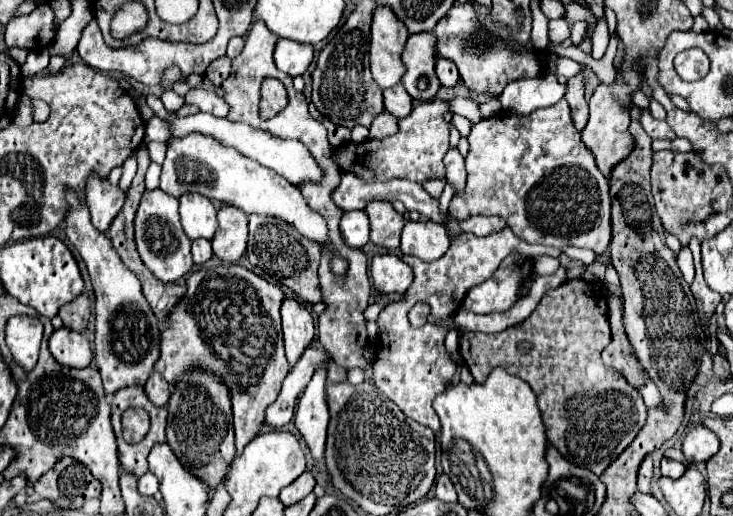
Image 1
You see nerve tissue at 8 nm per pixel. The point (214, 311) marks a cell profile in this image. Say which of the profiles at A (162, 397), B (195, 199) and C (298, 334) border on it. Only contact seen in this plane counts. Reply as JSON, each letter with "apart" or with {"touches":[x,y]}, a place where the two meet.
{"A":{"touches":[163,379]},"B":"apart","C":{"touches":[282,333]}}

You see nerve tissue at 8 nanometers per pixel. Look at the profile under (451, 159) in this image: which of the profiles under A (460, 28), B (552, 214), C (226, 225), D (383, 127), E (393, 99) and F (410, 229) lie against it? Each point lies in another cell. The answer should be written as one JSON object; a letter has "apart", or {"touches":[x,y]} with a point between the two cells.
{"A":"apart","B":{"touches":[465,177]},"C":"apart","D":"apart","E":"apart","F":"apart"}

